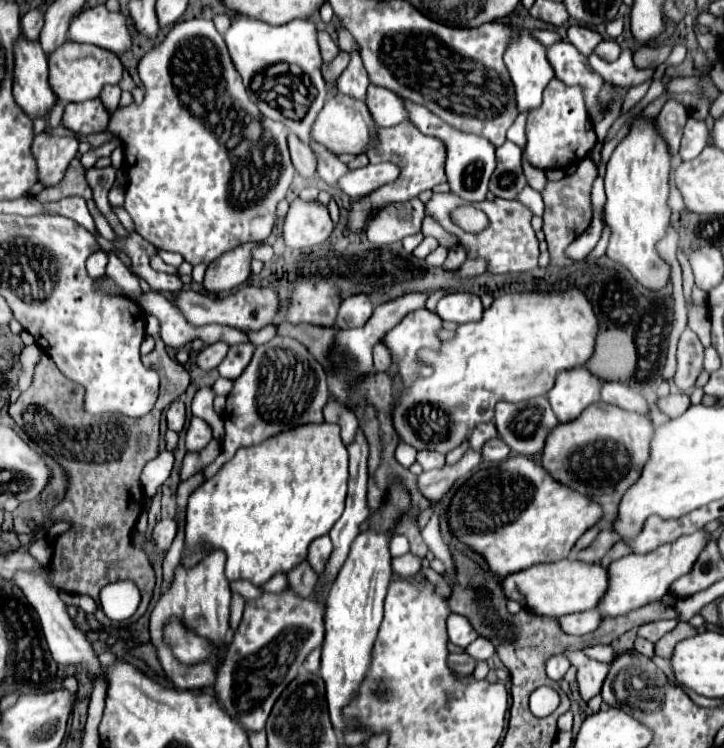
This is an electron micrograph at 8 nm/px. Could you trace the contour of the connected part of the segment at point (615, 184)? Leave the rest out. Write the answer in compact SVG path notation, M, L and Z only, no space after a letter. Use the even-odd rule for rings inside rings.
M636 120L628 136L612 152L606 174L606 206L604 220L610 228L606 256L622 264L638 284L650 290L662 290L670 282L670 266L658 254L658 242L666 238L670 226L668 206L668 174L670 154L664 140L654 130L652 120Z

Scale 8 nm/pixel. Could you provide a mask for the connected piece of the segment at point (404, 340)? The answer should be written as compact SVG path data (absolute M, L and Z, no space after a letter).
M422 308L406 314L404 320L384 336L382 342L390 348L392 360L398 362L400 374L406 382L410 382L414 374L430 372L428 368L420 368L420 364L416 362L416 352L424 346L438 348L440 340L436 338L436 330L440 328L442 320L434 312Z

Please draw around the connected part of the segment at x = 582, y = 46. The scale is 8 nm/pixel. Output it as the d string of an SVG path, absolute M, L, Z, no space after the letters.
M574 24L574 26L568 28L568 42L574 44L580 54L590 56L594 52L594 48L602 42L602 36L588 30L588 28L582 28L582 26Z

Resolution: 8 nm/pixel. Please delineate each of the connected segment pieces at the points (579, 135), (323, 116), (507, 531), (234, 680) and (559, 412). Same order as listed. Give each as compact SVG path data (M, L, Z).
M552 78L544 92L544 102L540 108L532 110L526 120L526 150L524 156L528 162L540 170L550 168L570 168L578 164L582 158L588 156L588 152L596 144L596 134L592 120L586 112L586 100L584 100L584 88L568 86L558 78Z
M336 94L336 96L326 100L316 122L312 124L310 134L316 142L330 148L330 152L334 152L334 154L344 154L344 152L346 154L360 154L360 152L366 152L370 146L376 144L378 126L374 124L364 102L358 102L358 100L344 96L344 94Z
M514 456L502 464L480 468L454 494L450 504L454 534L458 534L462 544L480 552L488 568L502 578L534 564L564 560L576 540L602 518L600 504L554 480L540 464L526 456Z
M290 588L282 594L264 592L258 600L246 604L242 622L232 636L214 684L218 702L246 732L264 730L274 702L322 640L324 608L320 604L312 598L298 598Z
M584 366L564 370L556 376L554 388L546 394L552 412L560 422L574 420L584 408L600 400L602 380L592 376Z

